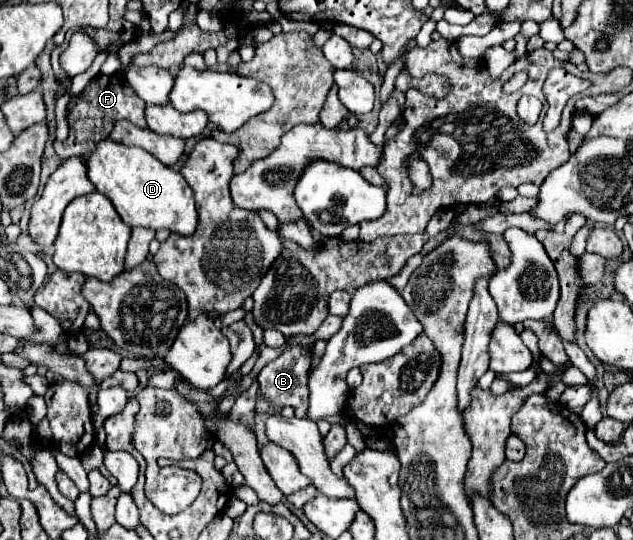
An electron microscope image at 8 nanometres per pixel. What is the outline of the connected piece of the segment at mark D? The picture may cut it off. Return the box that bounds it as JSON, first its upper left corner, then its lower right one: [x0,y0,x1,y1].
[85,139,197,235]

